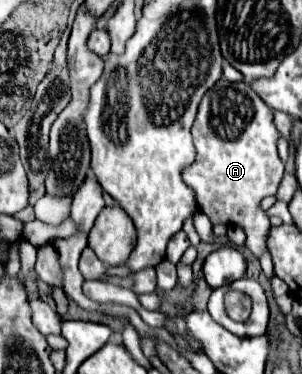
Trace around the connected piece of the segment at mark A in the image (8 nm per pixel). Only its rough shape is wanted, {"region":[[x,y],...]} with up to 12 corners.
{"region":[[220,78],[184,180],[212,224],[268,250],[260,210],[284,174],[274,112]]}

